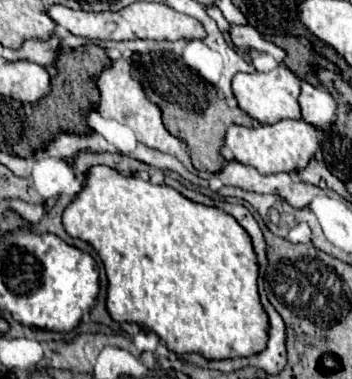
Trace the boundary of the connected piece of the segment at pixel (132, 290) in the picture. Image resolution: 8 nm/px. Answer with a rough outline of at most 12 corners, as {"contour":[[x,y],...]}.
{"contour":[[98,165],[64,211],[114,321],[176,353],[266,349],[250,235]]}

